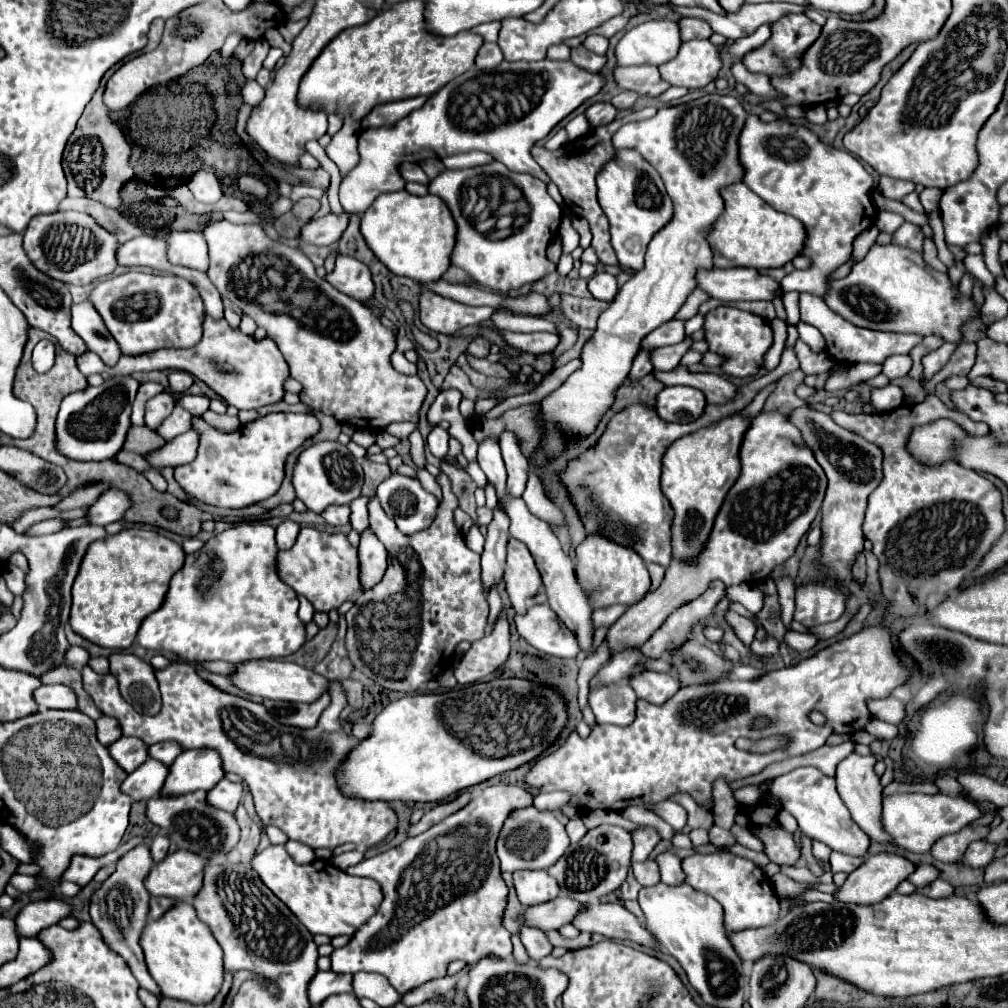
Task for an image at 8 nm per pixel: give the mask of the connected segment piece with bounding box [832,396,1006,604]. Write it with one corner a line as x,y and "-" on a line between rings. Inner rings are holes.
926,396
926,400
920,404
912,404
912,406
902,404
896,410
882,412
882,414
846,414
842,410
832,412
832,420
836,424
856,432
858,436
866,438
868,442
874,442
884,454
884,478
882,478
880,486
868,498
864,534
870,542
874,542
872,552
880,560
878,576
880,576
882,590
888,594
898,588
906,588
916,604
924,604
924,600
928,596
946,594
946,592
956,590
976,570
982,556
996,542
996,536
1000,536
1006,528
1004,514
1002,514
1002,494
990,480
986,480
984,476
980,476
978,472
974,472
970,468
960,466
954,460
946,460
942,464
928,468
928,464
918,462
908,452
906,444
908,444
910,432
916,426
924,426
930,420
934,422
938,418
950,418
952,422
956,422
960,428
964,426
964,430
974,436
978,436
978,434
984,436
990,432
986,424
974,424
966,414
948,408
936,396

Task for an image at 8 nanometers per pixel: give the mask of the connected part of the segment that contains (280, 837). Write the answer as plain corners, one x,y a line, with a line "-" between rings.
266,826
264,832
268,834
268,838
270,838
272,844
286,844
288,842
288,836
280,828
276,828
276,826

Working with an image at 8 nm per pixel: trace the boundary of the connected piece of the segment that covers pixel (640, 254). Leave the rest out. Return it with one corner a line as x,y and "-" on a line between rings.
618,150
616,160
608,162
596,180
598,202
610,220
610,242
620,266
642,270
648,242
672,220
674,214
672,200
664,188
660,174
640,154
636,154
636,150

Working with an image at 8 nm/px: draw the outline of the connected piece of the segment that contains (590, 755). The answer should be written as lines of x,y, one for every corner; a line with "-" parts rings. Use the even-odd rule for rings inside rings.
876,624
866,626
858,634
840,640
816,656
802,660
796,666
782,668
776,672
768,672
754,682
742,680
718,680
708,686
692,686
680,688
676,696
672,696
662,706
648,704
646,700
636,702
636,720
626,726
596,726
586,740
582,740
576,732
568,736
568,740
550,754
540,756
530,772
526,774
526,782
530,788
540,792
566,790
572,794
572,802
584,810
624,810
628,800
648,796
648,802
662,802
678,792
688,792
696,802
706,804
712,802
712,782
716,778
724,778
726,782
734,782
738,778
746,778
750,774
762,772
768,764
786,760
790,756
800,756
812,752
826,744
826,738
832,734
848,734
852,726
864,730
870,722
870,710
866,706
868,698
888,698
894,688
902,686
910,678
910,670
902,664
902,660
894,652
894,642
888,626
-
818,710
826,722
816,726
808,714
-
756,716
768,716
774,724
764,730
752,730
750,724
-
740,736
750,736
750,740
760,740
769,736
788,736
788,744
774,752
752,754
746,750
738,750
734,742

